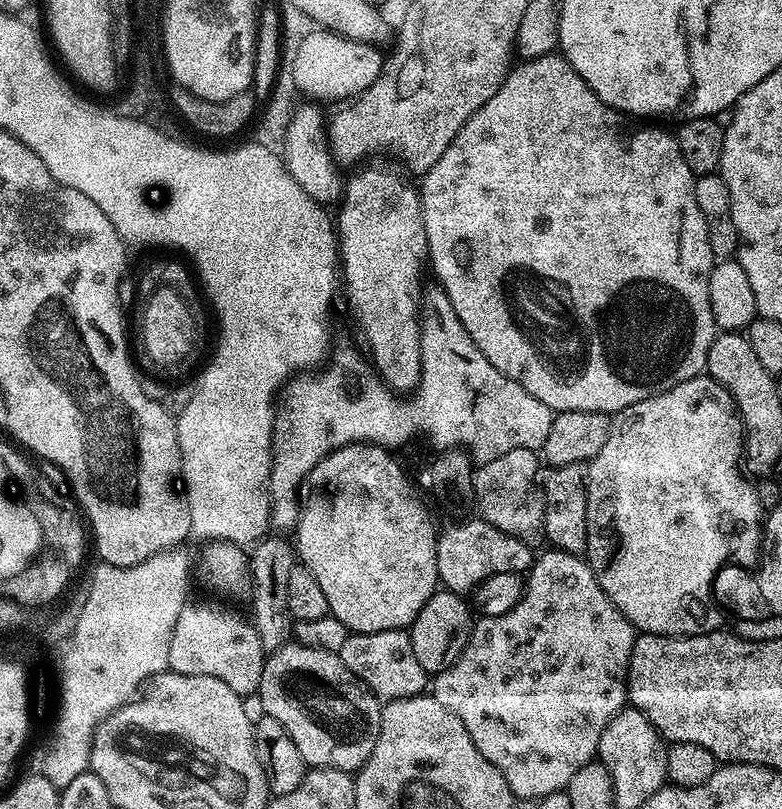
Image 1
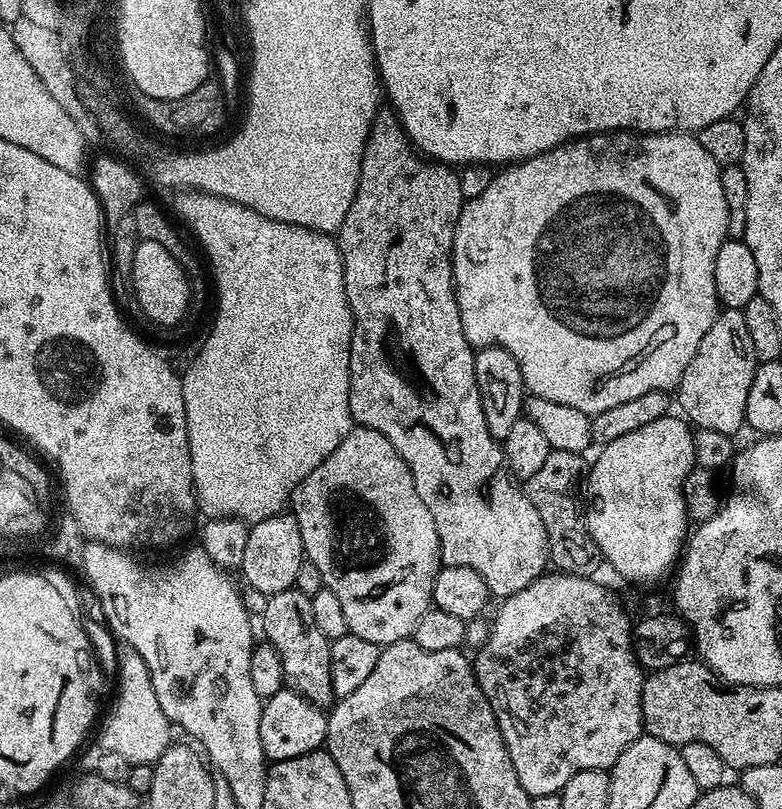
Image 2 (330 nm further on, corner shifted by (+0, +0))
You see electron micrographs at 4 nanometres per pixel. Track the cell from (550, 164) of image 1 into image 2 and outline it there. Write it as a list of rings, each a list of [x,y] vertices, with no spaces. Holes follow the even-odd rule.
[[[601,132],[591,136],[582,136],[569,140],[566,144],[559,144],[556,148],[535,156],[529,160],[521,160],[518,164],[509,164],[503,170],[497,171],[486,190],[473,200],[465,200],[464,209],[458,214],[456,233],[452,243],[452,281],[456,291],[458,302],[458,314],[462,318],[462,334],[472,343],[473,349],[482,348],[505,348],[514,354],[514,362],[518,362],[518,368],[522,370],[525,389],[531,395],[538,398],[547,398],[549,402],[562,402],[562,406],[574,406],[574,410],[582,410],[588,417],[598,415],[602,410],[610,410],[610,406],[619,406],[621,402],[630,402],[630,398],[639,398],[642,394],[651,392],[668,392],[675,389],[680,383],[686,366],[690,366],[690,358],[698,350],[698,342],[710,326],[714,326],[714,318],[718,311],[718,301],[714,290],[714,258],[718,258],[718,250],[722,242],[729,239],[728,235],[728,211],[726,210],[726,194],[722,190],[720,181],[721,166],[710,158],[710,153],[702,146],[702,142],[696,140],[695,135],[687,132]]]

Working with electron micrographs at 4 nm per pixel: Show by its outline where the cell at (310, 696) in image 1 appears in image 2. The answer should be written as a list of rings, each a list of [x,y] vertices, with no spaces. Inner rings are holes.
[[[290,587],[268,597],[265,612],[263,638],[277,652],[284,671],[284,684],[292,691],[302,694],[310,703],[322,709],[331,709],[334,703],[330,686],[330,641],[318,625],[314,623],[311,596],[302,594],[297,588]]]

